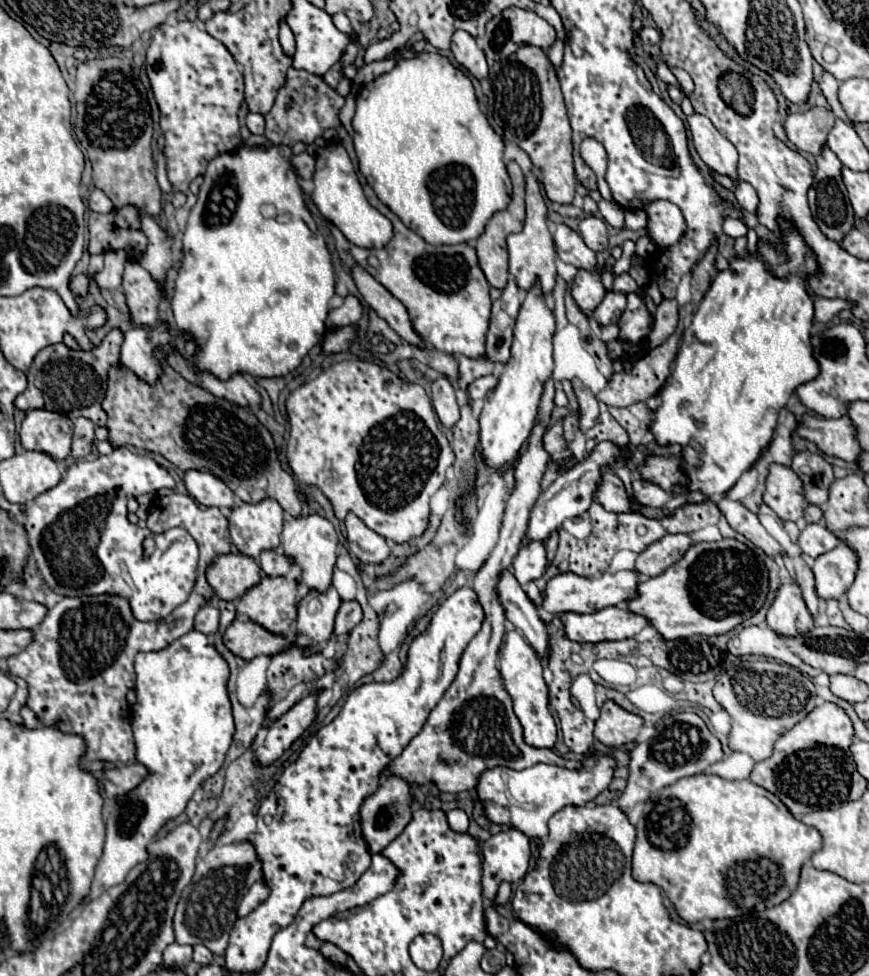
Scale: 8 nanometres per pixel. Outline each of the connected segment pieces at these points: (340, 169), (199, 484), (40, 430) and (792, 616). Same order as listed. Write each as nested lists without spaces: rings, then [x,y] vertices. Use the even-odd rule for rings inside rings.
[[[341,143],[327,145],[325,151],[317,157],[317,169],[313,173],[313,181],[315,181],[315,189],[311,193],[313,203],[327,221],[331,221],[335,227],[341,229],[347,241],[363,249],[381,249],[393,239],[391,221],[385,215],[381,215],[375,207],[371,207],[369,201],[365,199],[353,163]]]
[[[187,471],[185,485],[187,485],[189,495],[205,507],[217,507],[225,513],[235,507],[235,493],[211,473]]]
[[[27,411],[19,437],[23,449],[47,453],[51,459],[61,463],[71,455],[73,423],[65,415],[53,411]]]
[[[795,583],[781,585],[767,611],[767,623],[777,635],[803,635],[815,627],[811,613],[805,607],[801,591]]]

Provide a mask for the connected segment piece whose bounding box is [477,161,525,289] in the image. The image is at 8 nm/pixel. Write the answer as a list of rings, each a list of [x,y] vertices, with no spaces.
[[[507,163],[507,171],[509,171],[509,177],[511,177],[511,183],[513,183],[513,193],[511,193],[511,203],[507,205],[507,209],[499,211],[493,215],[491,223],[487,223],[487,231],[477,239],[477,257],[479,257],[479,267],[483,269],[487,281],[491,287],[497,287],[497,289],[503,289],[507,285],[507,277],[509,277],[509,271],[507,271],[507,245],[505,245],[505,239],[507,235],[511,233],[519,233],[521,227],[523,227],[523,219],[525,219],[525,179],[523,179],[523,173],[519,169],[517,163]]]

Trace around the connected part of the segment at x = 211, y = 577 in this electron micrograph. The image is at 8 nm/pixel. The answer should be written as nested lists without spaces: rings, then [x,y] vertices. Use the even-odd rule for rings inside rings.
[[[221,555],[207,567],[207,583],[223,601],[243,597],[261,581],[261,571],[255,559],[247,555]]]

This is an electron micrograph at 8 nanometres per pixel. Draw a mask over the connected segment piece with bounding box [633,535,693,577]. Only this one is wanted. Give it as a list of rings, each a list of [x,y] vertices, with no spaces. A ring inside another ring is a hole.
[[[665,535],[659,539],[659,543],[653,543],[645,551],[639,553],[633,571],[645,577],[661,575],[671,563],[679,561],[683,557],[683,551],[691,547],[693,541],[689,535]]]

